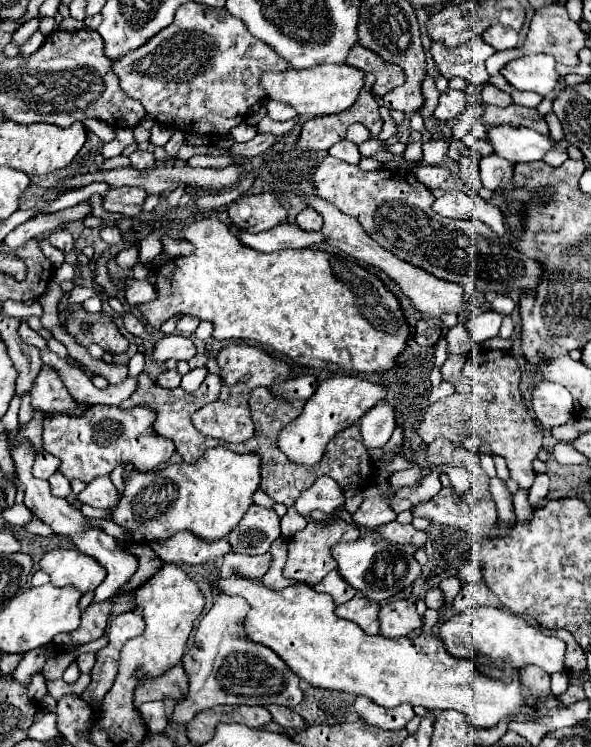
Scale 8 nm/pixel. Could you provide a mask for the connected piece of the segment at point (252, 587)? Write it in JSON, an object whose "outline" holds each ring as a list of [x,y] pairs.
{"outline":[[[231,577],[231,579],[221,579],[219,589],[227,595],[241,595],[247,599],[247,603],[251,605],[249,615],[245,619],[247,635],[253,641],[273,649],[289,665],[289,669],[295,675],[299,675],[299,679],[307,681],[313,687],[345,691],[351,695],[363,695],[385,709],[393,709],[403,703],[409,703],[413,707],[423,705],[425,709],[429,709],[433,713],[437,713],[441,709],[455,709],[455,711],[461,711],[469,719],[469,723],[477,729],[493,727],[503,717],[537,721],[539,713],[563,709],[563,703],[553,693],[539,697],[539,701],[535,705],[527,705],[525,693],[523,693],[523,683],[519,681],[521,677],[515,669],[511,671],[511,681],[507,681],[507,683],[505,683],[505,679],[491,679],[491,677],[479,675],[471,659],[457,659],[451,653],[447,653],[447,649],[439,637],[409,635],[409,637],[399,637],[399,639],[385,639],[381,635],[367,635],[353,621],[345,621],[345,619],[337,617],[333,599],[327,593],[319,593],[319,591],[311,589],[309,585],[291,585],[281,591],[273,591],[259,581]]]}

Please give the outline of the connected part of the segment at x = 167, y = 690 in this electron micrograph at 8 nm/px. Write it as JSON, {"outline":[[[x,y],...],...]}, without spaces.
{"outline":[[[177,663],[169,671],[165,671],[159,677],[139,677],[139,683],[135,687],[133,705],[135,709],[141,707],[145,701],[157,701],[171,697],[173,701],[179,701],[183,693],[187,691],[187,675],[183,671],[183,665]]]}

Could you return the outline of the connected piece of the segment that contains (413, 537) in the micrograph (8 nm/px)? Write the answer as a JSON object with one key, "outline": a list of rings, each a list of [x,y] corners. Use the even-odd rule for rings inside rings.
{"outline":[[[397,521],[377,527],[375,535],[381,539],[387,539],[391,543],[413,543],[417,547],[423,547],[425,539],[427,539],[425,531],[417,531],[413,525],[401,525]]]}

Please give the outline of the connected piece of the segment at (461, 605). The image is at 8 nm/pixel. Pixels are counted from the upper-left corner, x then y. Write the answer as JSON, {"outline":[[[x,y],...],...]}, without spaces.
{"outline":[[[463,583],[459,595],[453,601],[453,609],[457,613],[465,611],[467,607],[481,607],[481,605],[493,605],[493,607],[501,607],[499,599],[485,587],[485,583]]]}

